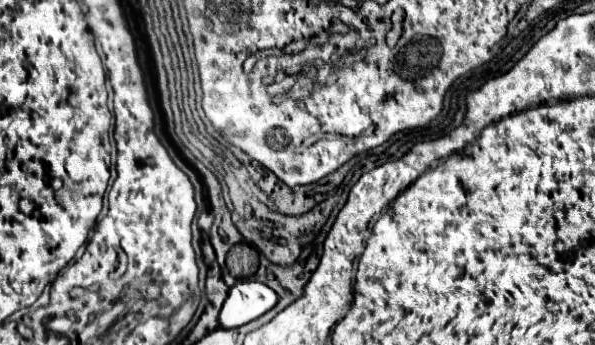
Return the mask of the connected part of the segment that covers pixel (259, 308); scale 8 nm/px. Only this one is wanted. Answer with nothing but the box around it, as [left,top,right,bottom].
[219,280,277,328]

